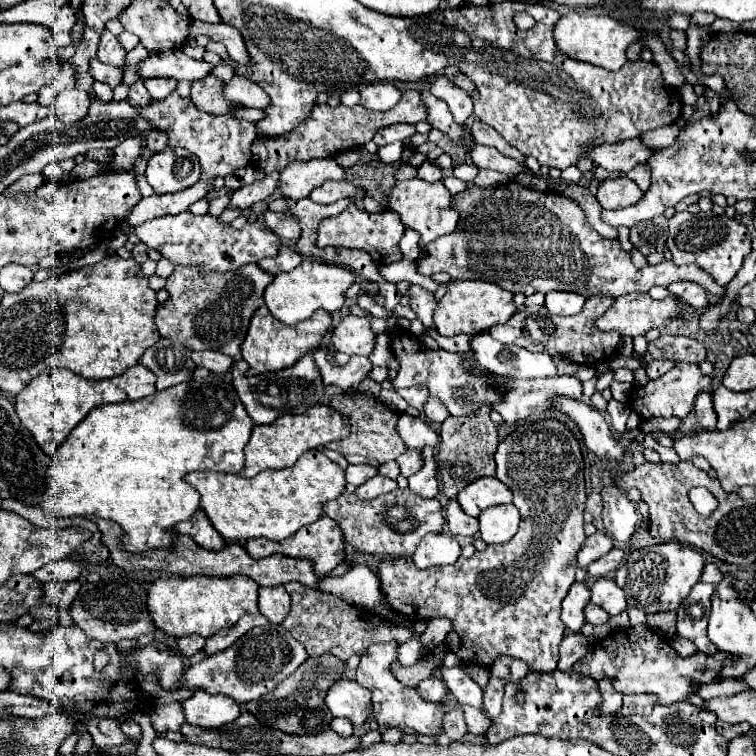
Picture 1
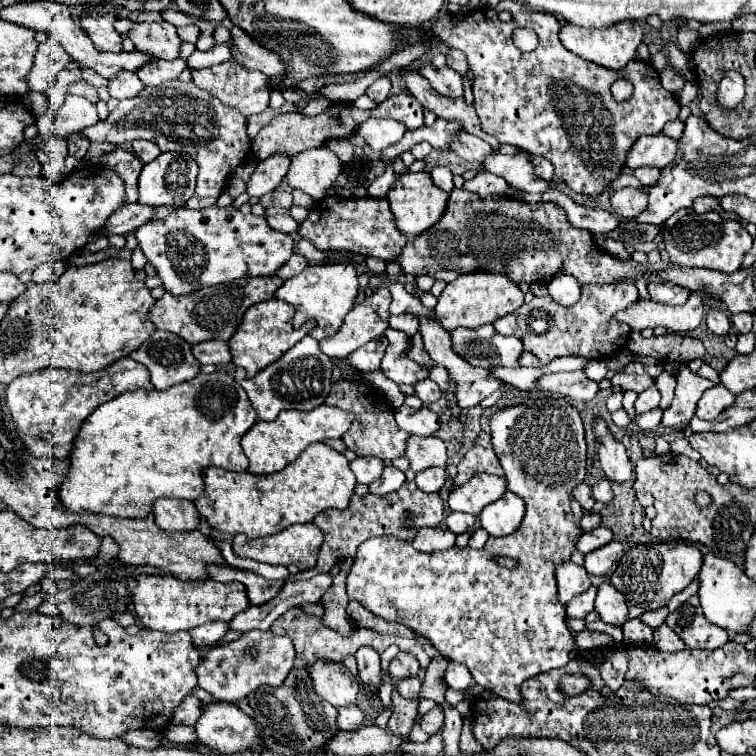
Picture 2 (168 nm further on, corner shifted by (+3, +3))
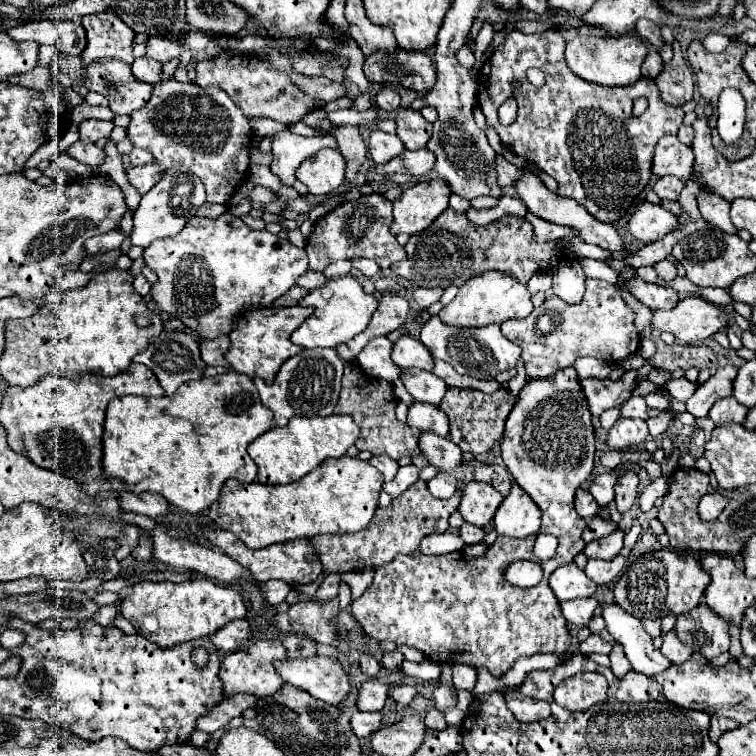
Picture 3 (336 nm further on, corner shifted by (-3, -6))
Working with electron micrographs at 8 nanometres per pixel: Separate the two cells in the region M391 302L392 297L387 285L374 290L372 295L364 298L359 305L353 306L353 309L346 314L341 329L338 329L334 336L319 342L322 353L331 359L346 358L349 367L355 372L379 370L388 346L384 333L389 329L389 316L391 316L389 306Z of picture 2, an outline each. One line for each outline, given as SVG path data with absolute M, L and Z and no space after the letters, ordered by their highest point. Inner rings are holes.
M387 285L381 286L373 291L372 295L364 298L359 305L353 306L353 309L346 314L345 321L341 325L341 329L332 337L327 337L319 342L320 350L327 357L342 358L350 356L350 353L362 347L362 345L373 341L373 339L383 338L384 333L389 329L389 306L391 305L392 297Z
M385 337L373 339L345 357L349 367L355 372L371 372L379 370L385 355L388 342Z

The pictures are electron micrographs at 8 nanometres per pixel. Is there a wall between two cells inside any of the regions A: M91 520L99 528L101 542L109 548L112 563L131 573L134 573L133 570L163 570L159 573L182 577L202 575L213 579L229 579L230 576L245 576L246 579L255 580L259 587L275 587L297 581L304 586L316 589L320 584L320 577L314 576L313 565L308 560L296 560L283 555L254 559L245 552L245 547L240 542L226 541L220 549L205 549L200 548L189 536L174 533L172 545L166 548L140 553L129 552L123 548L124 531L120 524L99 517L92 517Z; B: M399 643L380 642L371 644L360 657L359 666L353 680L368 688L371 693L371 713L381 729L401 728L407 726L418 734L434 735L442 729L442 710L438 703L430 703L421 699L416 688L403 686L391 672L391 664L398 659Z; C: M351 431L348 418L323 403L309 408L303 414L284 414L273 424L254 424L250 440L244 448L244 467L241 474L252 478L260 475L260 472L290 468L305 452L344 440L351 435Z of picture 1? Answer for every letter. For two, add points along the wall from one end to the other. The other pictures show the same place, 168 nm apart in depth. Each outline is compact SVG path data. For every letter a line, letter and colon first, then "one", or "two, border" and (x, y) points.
A: one
B: one
C: one

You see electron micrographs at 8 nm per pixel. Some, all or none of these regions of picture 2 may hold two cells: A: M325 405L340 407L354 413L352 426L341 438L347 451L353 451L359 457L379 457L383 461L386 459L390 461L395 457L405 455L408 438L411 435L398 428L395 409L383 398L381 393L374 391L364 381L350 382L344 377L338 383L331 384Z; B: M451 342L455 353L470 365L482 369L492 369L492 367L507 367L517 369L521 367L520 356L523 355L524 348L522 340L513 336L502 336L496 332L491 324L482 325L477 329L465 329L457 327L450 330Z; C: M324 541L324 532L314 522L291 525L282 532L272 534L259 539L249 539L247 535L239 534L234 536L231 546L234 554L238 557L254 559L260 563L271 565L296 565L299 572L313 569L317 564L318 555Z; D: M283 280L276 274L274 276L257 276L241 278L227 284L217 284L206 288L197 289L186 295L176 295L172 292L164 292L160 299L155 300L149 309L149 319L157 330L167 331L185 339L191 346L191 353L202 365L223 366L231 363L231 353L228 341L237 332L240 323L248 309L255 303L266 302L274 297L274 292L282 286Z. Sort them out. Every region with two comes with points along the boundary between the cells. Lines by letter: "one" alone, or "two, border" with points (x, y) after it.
A: one
B: one
C: one
D: two, border (227, 342), (210, 339), (191, 346)

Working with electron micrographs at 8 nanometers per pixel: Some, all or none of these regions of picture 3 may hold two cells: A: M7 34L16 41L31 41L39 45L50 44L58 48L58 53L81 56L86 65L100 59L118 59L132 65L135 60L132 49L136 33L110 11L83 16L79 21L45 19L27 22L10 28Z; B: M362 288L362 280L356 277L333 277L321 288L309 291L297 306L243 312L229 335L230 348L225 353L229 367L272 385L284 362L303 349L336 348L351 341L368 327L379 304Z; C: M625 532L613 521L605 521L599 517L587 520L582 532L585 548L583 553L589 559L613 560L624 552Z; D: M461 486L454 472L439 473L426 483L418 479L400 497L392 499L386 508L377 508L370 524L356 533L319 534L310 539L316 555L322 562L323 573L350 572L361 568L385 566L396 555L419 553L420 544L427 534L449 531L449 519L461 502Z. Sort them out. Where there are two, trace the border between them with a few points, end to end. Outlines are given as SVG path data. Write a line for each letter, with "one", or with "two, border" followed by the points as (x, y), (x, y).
A: two, border (80, 20), (86, 38), (81, 55)
B: two, border (299, 305), (309, 305), (312, 308), (310, 315), (290, 335), (290, 339), (302, 349)
C: two, border (617, 527), (602, 537), (593, 539), (585, 544)
D: two, border (427, 483), (426, 488), (435, 497), (446, 498), (457, 491), (459, 492)

